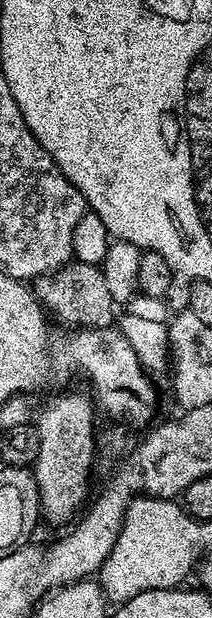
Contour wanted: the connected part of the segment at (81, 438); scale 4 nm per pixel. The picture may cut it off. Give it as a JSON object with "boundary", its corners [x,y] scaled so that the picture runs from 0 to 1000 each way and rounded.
{"boundary":[[[307,634],[292,641],[250,641],[198,657],[193,668],[165,678],[184,702],[165,772],[189,796],[189,833],[250,848],[288,848],[344,833],[358,837],[406,814],[401,801],[420,796],[420,762],[439,751],[448,757],[448,654],[406,636],[401,641],[382,634]]]}

